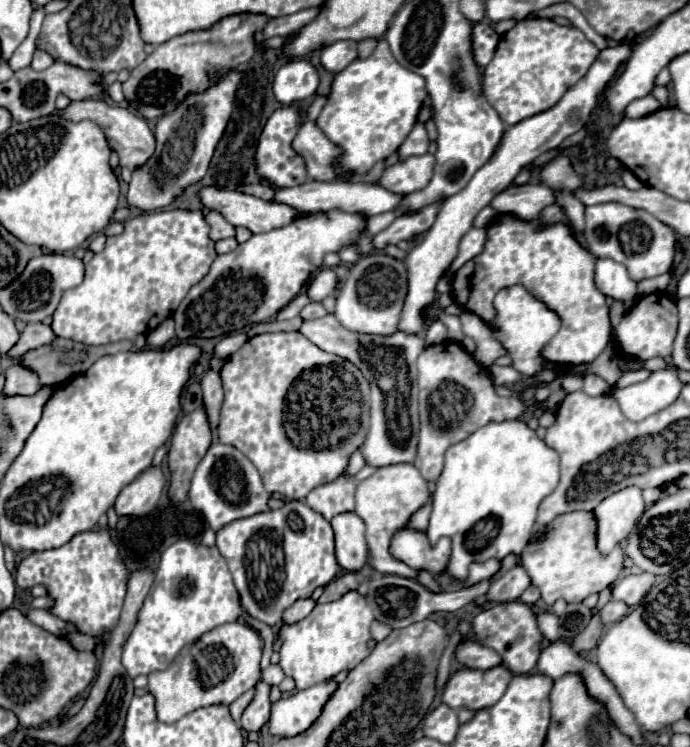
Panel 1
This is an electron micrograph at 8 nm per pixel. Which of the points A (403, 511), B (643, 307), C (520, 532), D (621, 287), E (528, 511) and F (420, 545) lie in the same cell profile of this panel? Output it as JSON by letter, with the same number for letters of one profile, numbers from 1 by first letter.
{"A":1,"B":2,"C":3,"D":4,"E":3,"F":5}

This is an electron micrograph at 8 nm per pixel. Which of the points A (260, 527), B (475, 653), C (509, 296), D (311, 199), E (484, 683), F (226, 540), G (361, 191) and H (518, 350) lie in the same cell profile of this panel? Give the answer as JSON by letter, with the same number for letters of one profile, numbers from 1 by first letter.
{"A":1,"B":2,"C":3,"D":4,"E":5,"F":1,"G":4,"H":3}

